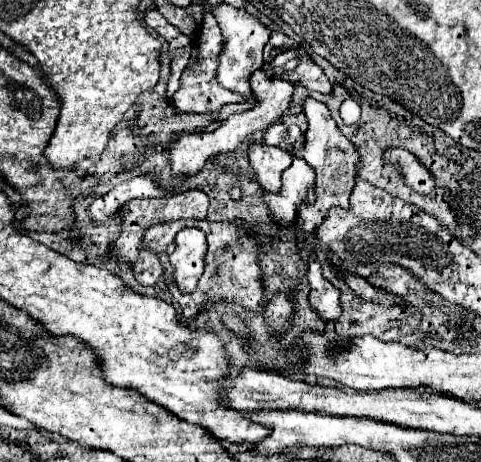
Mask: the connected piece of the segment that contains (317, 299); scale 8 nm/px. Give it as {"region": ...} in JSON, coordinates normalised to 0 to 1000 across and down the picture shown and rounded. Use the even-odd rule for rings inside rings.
{"region":[[[649,552],[644,569],[640,569],[640,608],[644,608],[644,660],[661,673],[661,682],[674,695],[694,695],[707,677],[707,630],[699,621],[690,621],[690,613],[682,613],[669,600],[669,582],[661,561]]]}

